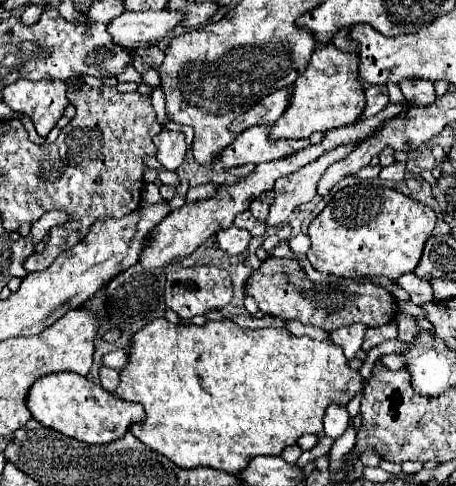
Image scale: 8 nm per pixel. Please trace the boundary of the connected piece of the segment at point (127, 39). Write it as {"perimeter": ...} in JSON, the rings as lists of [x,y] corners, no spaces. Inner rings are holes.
{"perimeter":[[[126,11],[118,19],[110,21],[108,27],[110,35],[114,35],[114,43],[130,49],[144,49],[162,41],[164,33],[176,29],[182,19],[184,17],[174,11]]]}

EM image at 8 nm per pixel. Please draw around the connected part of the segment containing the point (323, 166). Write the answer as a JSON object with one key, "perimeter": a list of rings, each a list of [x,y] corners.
{"perimeter":[[[342,145],[336,147],[334,151],[328,151],[326,155],[322,155],[322,159],[316,159],[314,163],[308,163],[306,167],[302,167],[302,171],[296,171],[294,175],[288,175],[286,179],[278,179],[276,187],[274,187],[274,203],[270,205],[270,213],[266,217],[266,227],[276,227],[282,221],[286,221],[290,217],[290,213],[302,205],[308,203],[312,197],[316,197],[316,187],[318,187],[318,179],[324,175],[324,171],[344,159],[356,145]]]}

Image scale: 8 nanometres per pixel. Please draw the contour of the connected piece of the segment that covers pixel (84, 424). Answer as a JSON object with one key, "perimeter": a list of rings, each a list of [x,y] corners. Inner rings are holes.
{"perimeter":[[[52,373],[38,379],[28,393],[28,409],[42,425],[88,445],[118,441],[126,435],[130,425],[146,419],[138,403],[128,403],[102,389],[102,385],[74,373]]]}

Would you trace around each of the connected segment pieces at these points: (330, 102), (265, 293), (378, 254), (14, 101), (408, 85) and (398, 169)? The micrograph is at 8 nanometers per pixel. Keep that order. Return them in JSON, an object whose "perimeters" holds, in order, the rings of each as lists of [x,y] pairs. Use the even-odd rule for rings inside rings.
{"perimeters":[[[[326,45],[314,51],[306,71],[296,79],[292,87],[292,101],[284,115],[274,123],[272,139],[308,139],[312,133],[326,133],[330,129],[356,123],[366,107],[364,85],[358,79],[360,59],[356,53],[346,53],[334,45]]],[[[268,257],[260,269],[246,281],[246,293],[252,295],[262,313],[280,319],[298,319],[304,325],[316,325],[324,331],[338,327],[364,323],[368,327],[382,327],[396,317],[396,299],[382,285],[372,281],[350,281],[342,283],[314,283],[306,277],[304,267],[296,259]]],[[[368,183],[350,185],[338,191],[310,223],[308,237],[312,245],[306,257],[316,271],[326,275],[388,277],[396,281],[400,275],[416,269],[434,223],[436,213],[428,205],[396,189]]],[[[18,79],[16,83],[8,85],[6,91],[2,91],[2,101],[16,113],[26,113],[32,119],[36,133],[40,137],[46,137],[70,103],[66,91],[68,85],[58,81],[46,83]]],[[[404,79],[398,83],[402,89],[406,101],[410,101],[412,107],[426,107],[436,101],[434,95],[434,83],[426,79]]],[[[392,163],[380,171],[380,179],[384,181],[402,181],[406,175],[406,163]]]]}

